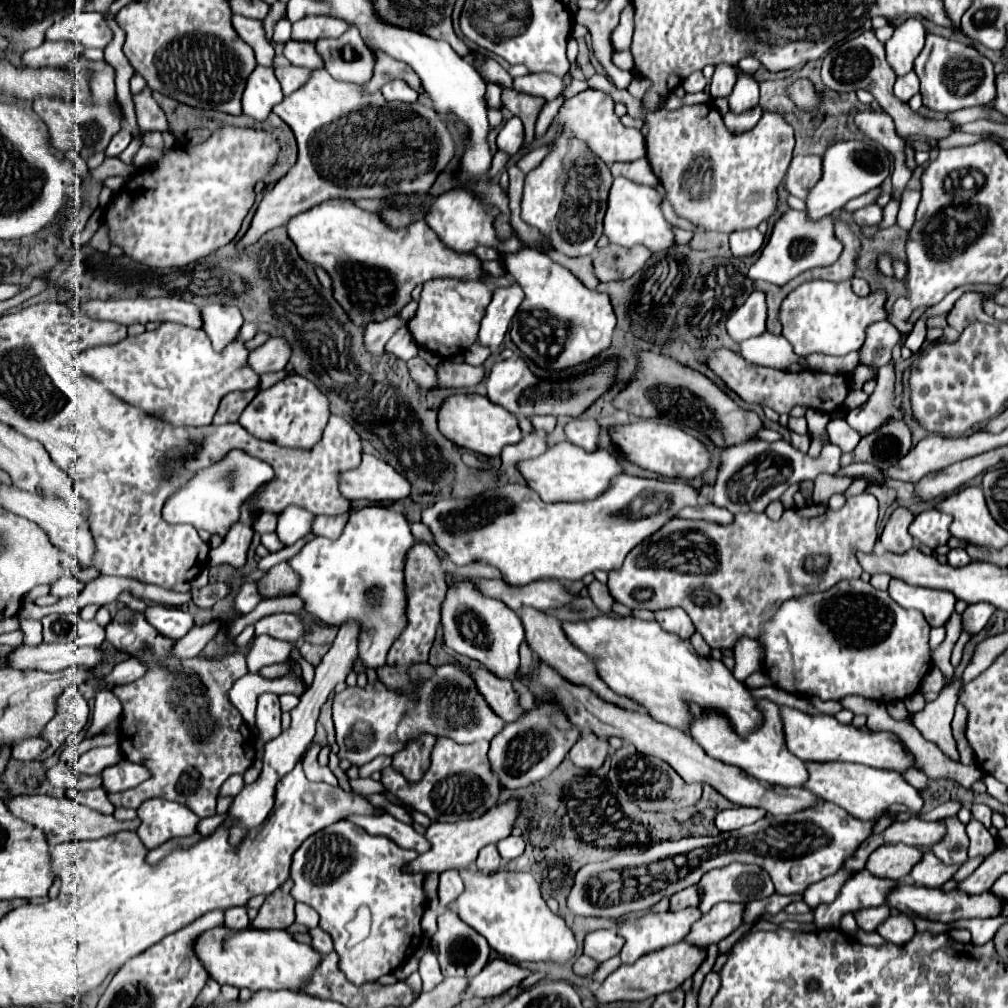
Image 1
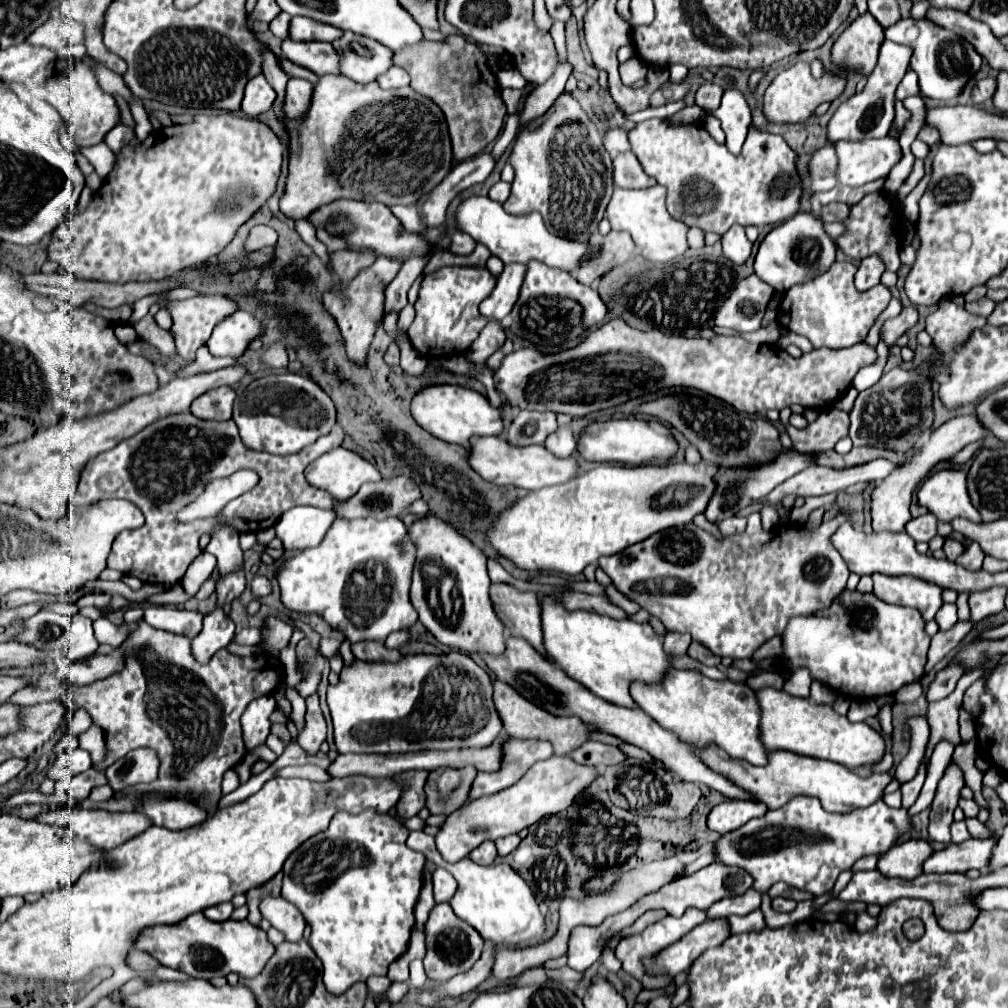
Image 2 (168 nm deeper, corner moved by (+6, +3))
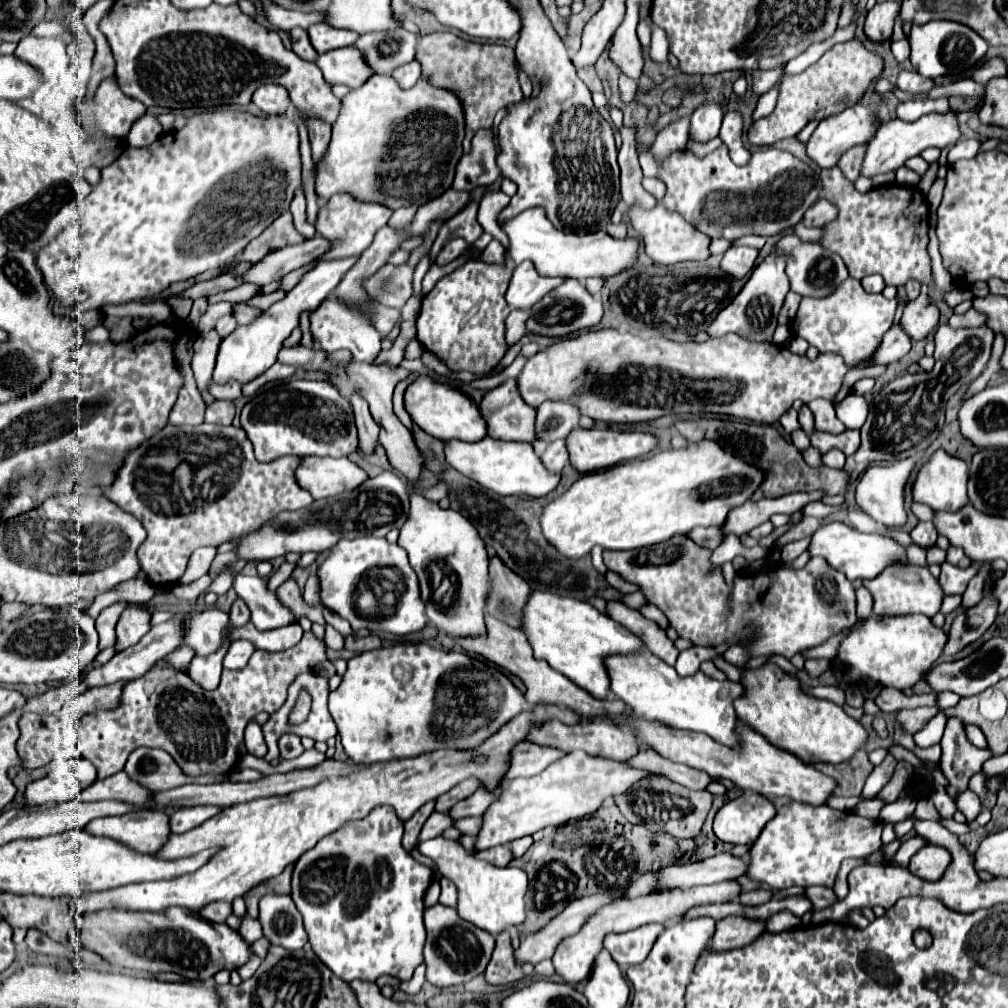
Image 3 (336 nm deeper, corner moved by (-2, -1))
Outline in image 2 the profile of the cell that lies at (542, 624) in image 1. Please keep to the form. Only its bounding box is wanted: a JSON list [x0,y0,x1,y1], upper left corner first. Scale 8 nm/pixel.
[491,584,549,658]

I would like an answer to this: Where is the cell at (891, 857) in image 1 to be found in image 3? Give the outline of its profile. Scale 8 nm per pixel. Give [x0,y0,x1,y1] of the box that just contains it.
[909,844,951,882]

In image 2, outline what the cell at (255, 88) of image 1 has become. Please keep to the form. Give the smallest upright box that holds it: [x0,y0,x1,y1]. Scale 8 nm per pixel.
[241,74,277,118]

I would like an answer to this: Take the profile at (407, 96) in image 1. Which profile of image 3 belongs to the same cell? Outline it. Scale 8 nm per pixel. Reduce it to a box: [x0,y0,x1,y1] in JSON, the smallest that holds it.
[393,60,421,88]

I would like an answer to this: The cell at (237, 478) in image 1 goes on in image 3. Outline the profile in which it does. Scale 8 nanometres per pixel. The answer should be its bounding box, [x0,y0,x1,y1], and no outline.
[233,576,295,630]

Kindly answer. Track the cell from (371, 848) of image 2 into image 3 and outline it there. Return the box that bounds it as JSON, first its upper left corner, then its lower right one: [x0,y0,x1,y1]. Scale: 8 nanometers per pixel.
[291,806,433,982]

